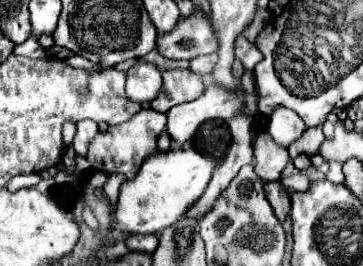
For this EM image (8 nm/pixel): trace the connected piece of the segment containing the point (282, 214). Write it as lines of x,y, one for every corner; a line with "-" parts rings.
267,182
265,184
265,196
277,216
279,222
283,222
289,214
289,208
291,208
291,200
289,200
289,192
283,188
281,182

